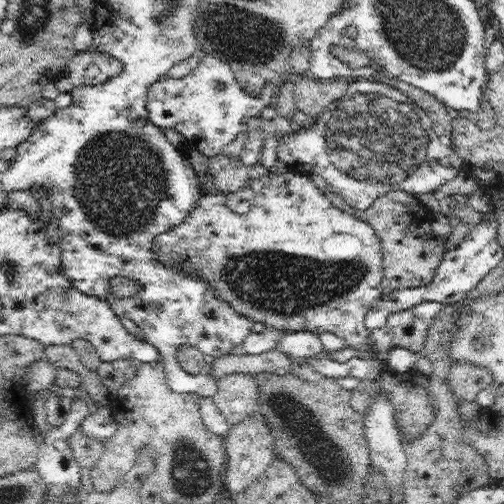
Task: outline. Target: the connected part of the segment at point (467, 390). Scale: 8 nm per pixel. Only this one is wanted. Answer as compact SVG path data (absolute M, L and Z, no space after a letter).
M453 362L447 381L458 404L474 401L477 394L493 382L490 370L466 362Z

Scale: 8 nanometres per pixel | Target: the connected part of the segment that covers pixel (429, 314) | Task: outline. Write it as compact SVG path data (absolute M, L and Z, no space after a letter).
M424 302L413 308L392 314L385 326L376 328L371 334L372 347L386 357L388 350L396 347L410 349L418 355L423 352L424 340L434 320L440 316L444 306L436 302Z

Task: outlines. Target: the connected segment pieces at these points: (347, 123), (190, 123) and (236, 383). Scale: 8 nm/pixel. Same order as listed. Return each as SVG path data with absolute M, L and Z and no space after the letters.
M364 78L356 79L353 89L343 98L333 101L313 123L282 135L277 158L296 173L322 176L328 191L336 192L348 205L360 211L366 210L376 198L394 190L415 196L427 192L438 194L438 186L456 178L464 170L461 158L452 145L434 131L430 117L422 108L398 89Z
M202 53L198 64L187 76L174 79L162 75L149 86L146 110L153 125L164 132L167 128L174 127L186 140L192 140L199 152L210 157L221 154L226 144L230 144L240 132L245 132L248 120L260 117L264 108L273 104L276 94L274 83L266 83L260 94L248 94L239 85L229 64Z
M235 373L217 380L217 391L212 399L219 410L219 417L225 418L227 424L231 427L238 424L242 419L257 413L258 396L259 388L254 376Z

